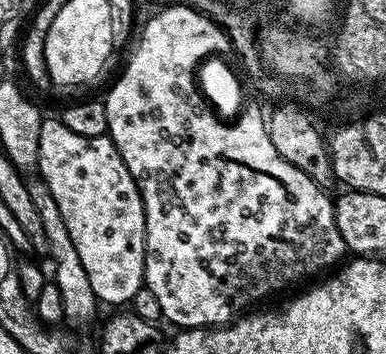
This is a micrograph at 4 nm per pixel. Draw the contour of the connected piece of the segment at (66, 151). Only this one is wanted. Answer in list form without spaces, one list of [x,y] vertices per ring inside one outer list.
[[[46,118],[39,129],[37,171],[49,186],[51,197],[55,197],[63,221],[67,221],[67,233],[71,233],[71,241],[75,241],[75,249],[79,249],[79,261],[83,261],[83,269],[87,269],[91,289],[95,289],[98,300],[102,304],[132,304],[135,293],[145,286],[145,210],[139,189],[113,140],[108,134],[79,137],[79,133],[71,133],[60,118]]]

